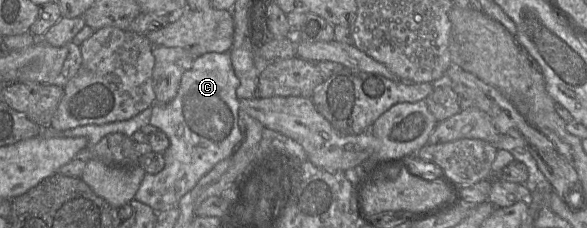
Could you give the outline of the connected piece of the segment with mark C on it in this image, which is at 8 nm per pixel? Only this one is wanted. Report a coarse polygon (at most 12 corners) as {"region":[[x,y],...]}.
{"region":[[229,52],[195,57],[152,105],[170,145],[135,198],[156,212],[242,141]]}

